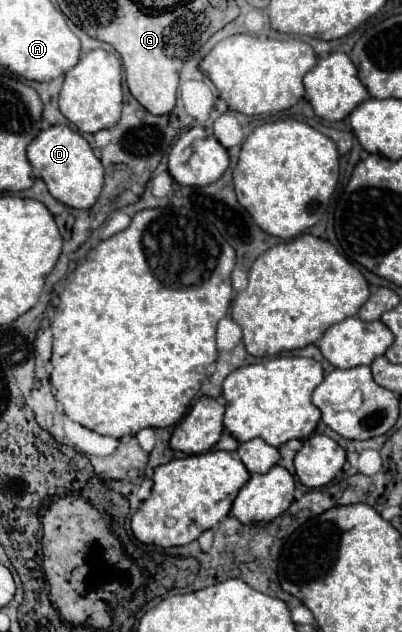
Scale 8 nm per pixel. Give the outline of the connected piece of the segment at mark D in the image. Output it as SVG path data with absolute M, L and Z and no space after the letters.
M53 125L45 131L41 131L33 143L27 147L27 159L33 165L35 171L39 171L39 177L47 183L49 193L75 209L89 209L97 201L101 189L103 189L103 175L105 169L101 161L95 157L91 145L87 143L81 133L73 131L67 125Z

